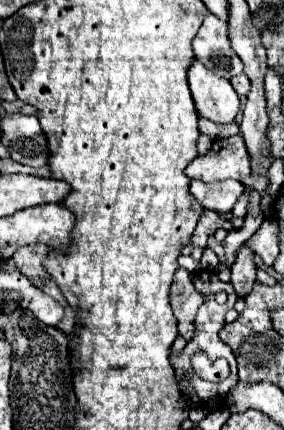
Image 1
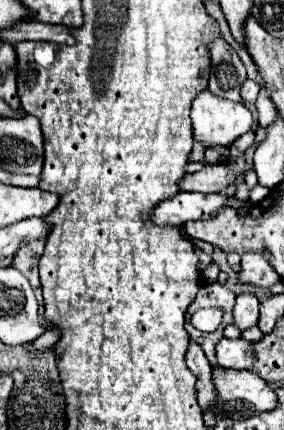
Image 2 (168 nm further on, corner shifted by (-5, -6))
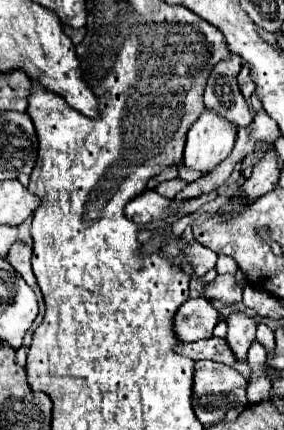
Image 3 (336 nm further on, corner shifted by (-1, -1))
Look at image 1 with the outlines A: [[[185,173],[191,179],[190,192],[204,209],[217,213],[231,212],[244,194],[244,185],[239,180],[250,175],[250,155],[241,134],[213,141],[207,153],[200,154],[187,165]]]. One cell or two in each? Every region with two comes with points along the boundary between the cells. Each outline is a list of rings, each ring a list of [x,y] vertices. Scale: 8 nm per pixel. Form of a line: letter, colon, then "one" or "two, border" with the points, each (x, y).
A: two, border (191, 179), (215, 181), (234, 178), (238, 180)

